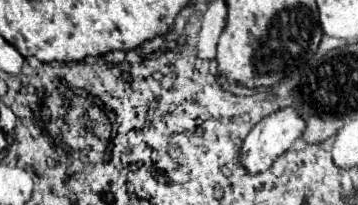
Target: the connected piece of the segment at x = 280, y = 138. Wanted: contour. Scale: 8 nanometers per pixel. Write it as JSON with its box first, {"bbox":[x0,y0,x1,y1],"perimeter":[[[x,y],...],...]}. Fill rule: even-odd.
{"bbox":[240,107,306,173],"perimeter":[[[284,107],[264,117],[244,139],[240,149],[240,161],[250,173],[266,171],[292,143],[302,137],[306,121],[294,107]]]}

